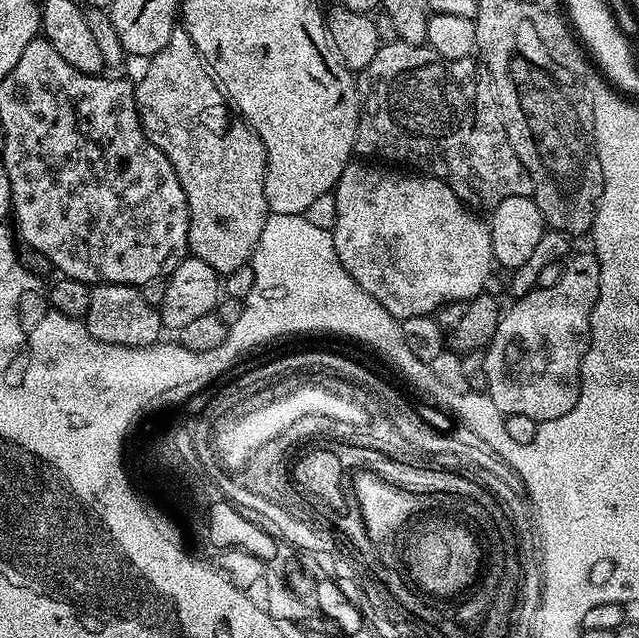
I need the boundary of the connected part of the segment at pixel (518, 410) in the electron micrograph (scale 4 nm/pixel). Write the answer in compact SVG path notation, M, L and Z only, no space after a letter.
M585 250L581 256L573 255L570 263L565 267L564 273L560 276L554 286L549 288L535 287L525 296L519 297L515 301L516 305L512 309L505 311L498 322L498 330L494 334L494 338L486 346L486 386L487 394L494 402L494 406L498 406L498 410L503 412L505 416L513 416L514 414L526 414L526 418L534 418L538 422L545 420L553 420L554 418L562 418L562 414L570 414L570 410L574 410L574 406L580 397L580 364L584 361L584 355L588 352L588 344L592 340L592 311L596 305L596 299L600 293L600 263L598 258L591 251Z

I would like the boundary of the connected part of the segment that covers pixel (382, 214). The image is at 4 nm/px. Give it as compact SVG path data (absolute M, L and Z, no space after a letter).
M349 162L346 170L340 176L340 180L335 186L334 195L338 202L338 218L336 224L332 227L332 237L334 238L334 246L338 254L338 262L342 262L342 266L350 274L350 278L354 278L354 282L358 282L358 286L362 286L362 290L366 290L366 294L370 294L370 298L374 298L397 320L402 321L406 318L414 318L415 316L431 316L437 310L439 304L448 304L451 300L461 300L467 302L481 295L485 291L484 288L488 284L488 279L492 276L492 268L494 269L494 261L492 259L492 229L487 223L484 224L475 216L477 213L470 210L469 205L458 198L458 194L454 194L454 190L446 182L436 180L427 174L408 174L412 176L401 176L398 172L387 172L384 168L371 168L371 163L360 162L364 164L356 164L357 162Z

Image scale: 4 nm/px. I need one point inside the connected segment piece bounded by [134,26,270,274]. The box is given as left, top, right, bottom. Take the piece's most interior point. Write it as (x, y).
(220, 161)

